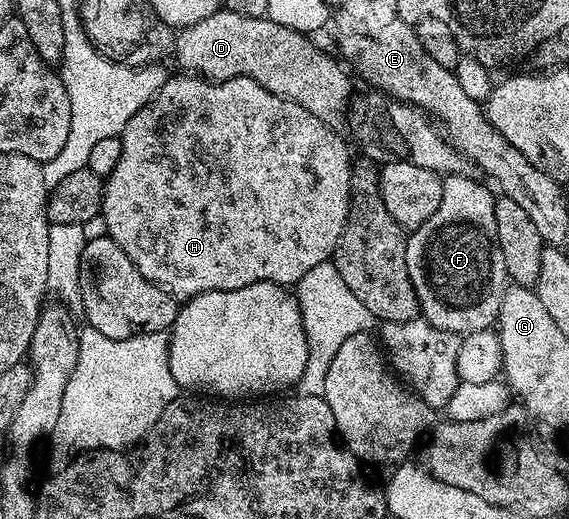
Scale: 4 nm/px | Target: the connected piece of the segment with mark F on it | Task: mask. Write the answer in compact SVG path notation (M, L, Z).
M465 173L447 175L437 211L405 239L407 274L420 302L420 314L424 321L434 324L434 328L461 336L497 325L506 283L509 281L506 260L502 260L502 248L496 239L498 224L494 224L494 204L497 195L468 177Z

